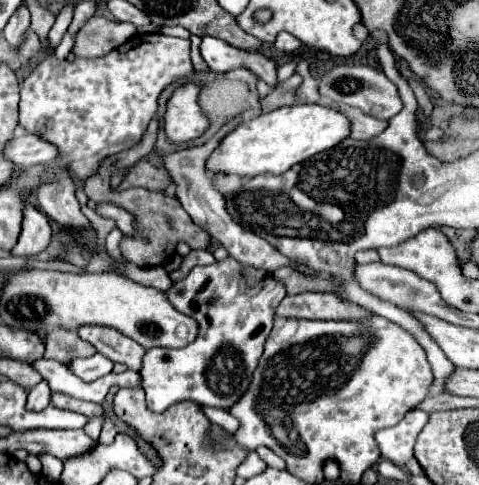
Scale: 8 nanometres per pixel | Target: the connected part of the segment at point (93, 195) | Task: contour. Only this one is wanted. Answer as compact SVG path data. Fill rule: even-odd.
M153 119L149 129L145 131L145 135L141 139L141 143L137 143L133 149L127 149L125 153L121 153L117 157L109 157L109 161L105 161L101 165L99 173L85 181L85 193L89 199L93 199L95 203L121 205L125 211L129 211L133 215L135 233L121 239L121 253L129 263L135 263L139 267L157 267L157 265L163 267L163 265L167 265L171 261L171 257L175 255L177 243L181 243L181 241L185 241L193 249L209 249L209 245L211 245L211 237L205 231L201 231L197 225L193 225L193 221L187 217L185 209L181 207L181 203L177 199L167 197L167 195L157 193L157 191L147 191L147 189L113 191L109 187L109 175L115 169L127 169L151 153L151 149L155 147L155 141L157 141L157 131L159 131L159 121Z

